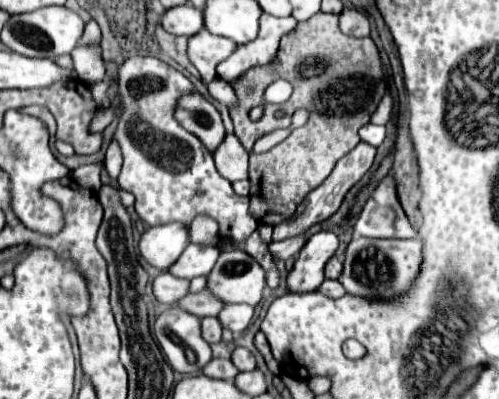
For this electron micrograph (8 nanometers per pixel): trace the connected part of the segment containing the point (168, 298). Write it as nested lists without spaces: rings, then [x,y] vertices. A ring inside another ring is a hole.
[[[168,271],[160,273],[154,279],[154,295],[164,305],[176,305],[188,293],[188,289],[190,289],[188,279],[178,279]]]

